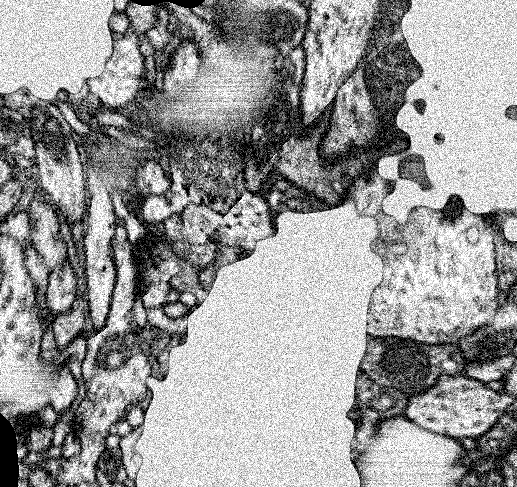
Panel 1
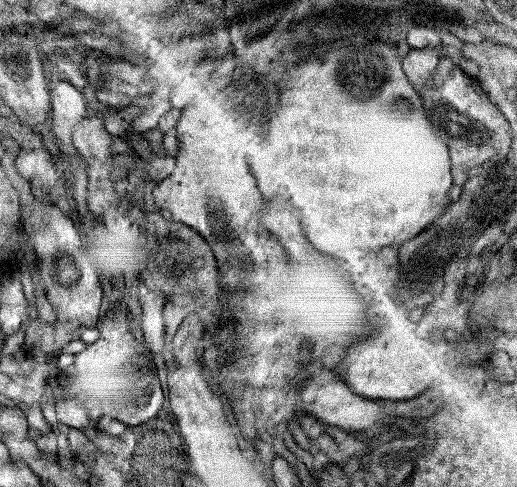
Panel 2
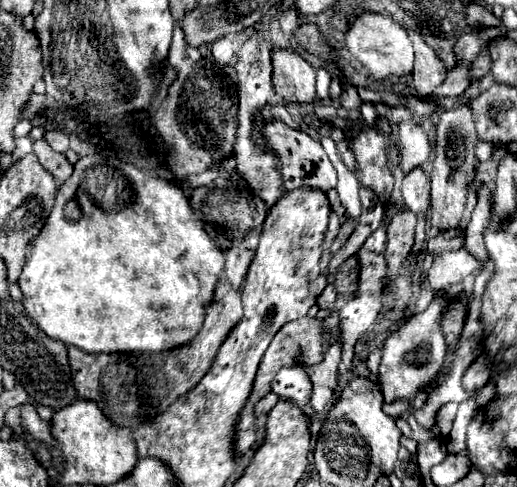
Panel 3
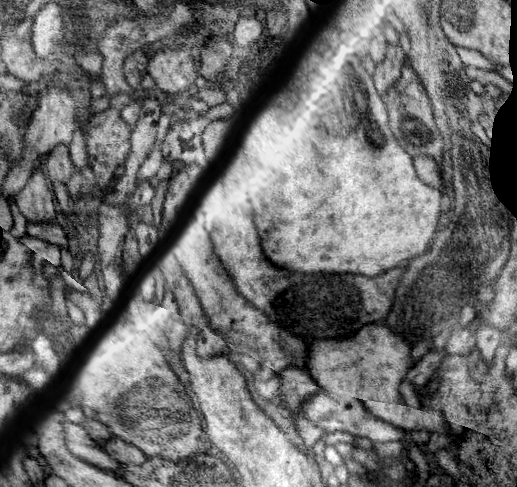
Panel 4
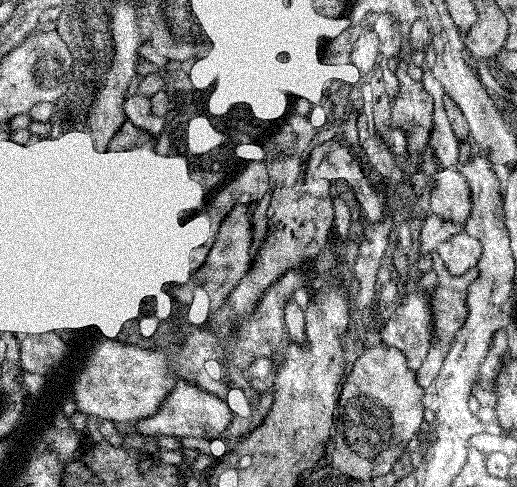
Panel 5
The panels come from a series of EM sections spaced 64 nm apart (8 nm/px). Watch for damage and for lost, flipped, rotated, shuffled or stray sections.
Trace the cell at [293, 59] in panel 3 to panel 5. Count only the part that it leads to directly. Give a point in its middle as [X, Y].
[364, 50]

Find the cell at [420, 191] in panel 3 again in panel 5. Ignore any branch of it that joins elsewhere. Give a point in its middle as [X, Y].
[459, 126]

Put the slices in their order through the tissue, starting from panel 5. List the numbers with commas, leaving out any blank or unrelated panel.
5, 4, 3, 2, 1

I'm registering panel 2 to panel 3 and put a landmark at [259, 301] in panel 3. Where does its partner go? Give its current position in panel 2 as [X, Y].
[232, 206]

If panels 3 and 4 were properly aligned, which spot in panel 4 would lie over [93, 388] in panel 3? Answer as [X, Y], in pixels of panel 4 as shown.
[370, 310]

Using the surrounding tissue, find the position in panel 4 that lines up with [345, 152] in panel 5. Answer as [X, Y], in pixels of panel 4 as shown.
[182, 183]

